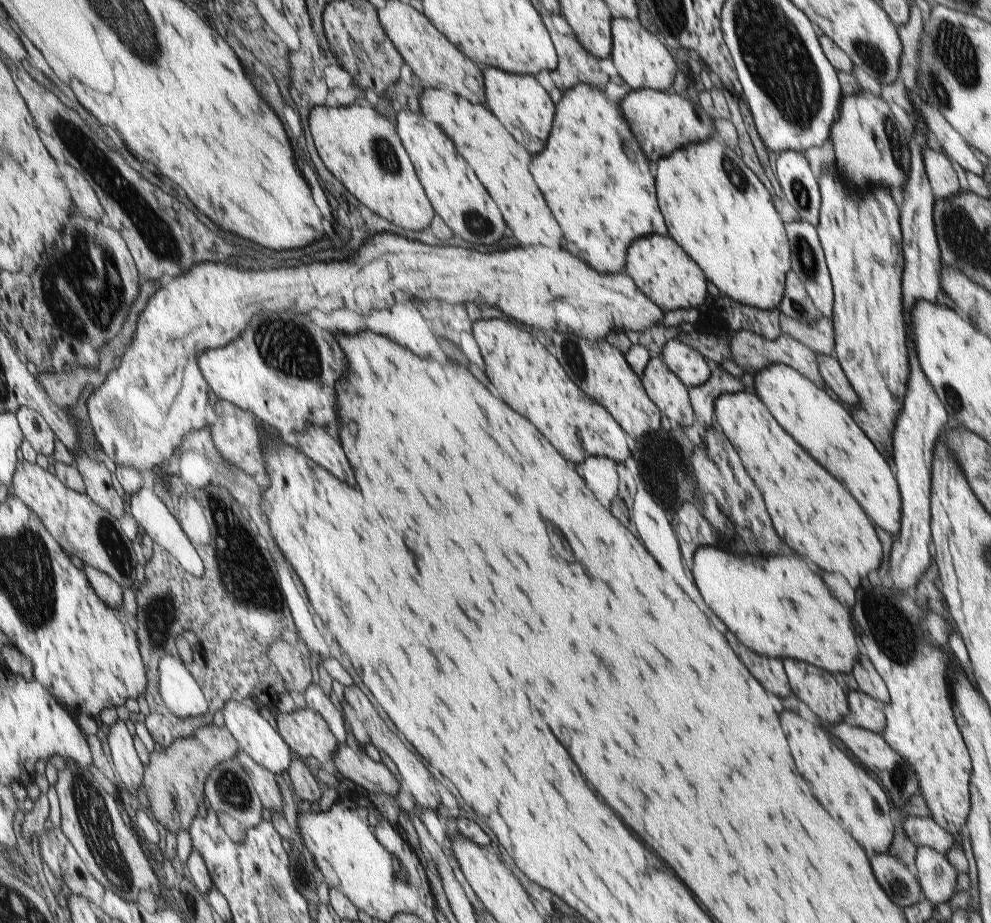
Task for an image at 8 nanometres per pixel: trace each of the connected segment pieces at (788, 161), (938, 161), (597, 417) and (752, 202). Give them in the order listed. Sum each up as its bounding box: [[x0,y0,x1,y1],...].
[[776,151,821,227],[922,148,964,199],[473,319,630,463],[653,138,794,311]]

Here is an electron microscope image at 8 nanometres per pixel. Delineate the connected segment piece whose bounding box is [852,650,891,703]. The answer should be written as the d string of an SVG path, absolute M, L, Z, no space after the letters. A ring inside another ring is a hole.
M866 650L862 652L862 660L858 659L852 668L852 673L859 684L860 691L882 703L890 702L891 696L886 683L874 668L869 656L866 656Z

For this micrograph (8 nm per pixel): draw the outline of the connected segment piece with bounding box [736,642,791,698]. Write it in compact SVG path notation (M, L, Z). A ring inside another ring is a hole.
M736 642L736 648L738 648L738 652L742 652L742 660L746 660L746 664L750 664L750 668L754 668L754 676L758 676L758 680L762 680L762 684L766 684L766 688L770 688L770 692L774 692L776 696L782 696L782 698L790 696L791 686L782 660L758 656L752 650L748 650L746 646L742 646L740 642Z

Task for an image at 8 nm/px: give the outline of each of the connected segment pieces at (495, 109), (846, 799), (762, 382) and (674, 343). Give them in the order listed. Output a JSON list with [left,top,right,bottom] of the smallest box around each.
[[484,67,554,155],[780,712,895,854],[754,363,900,537],[660,338,714,388]]

